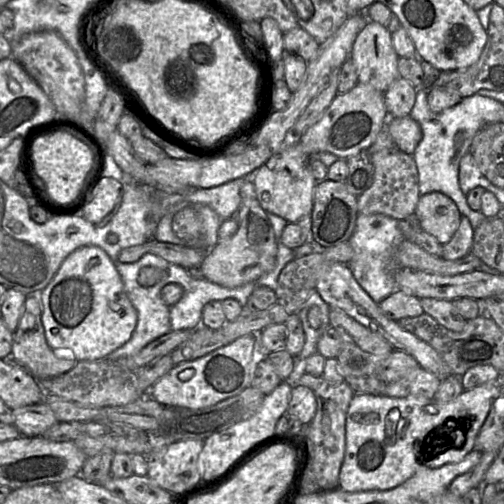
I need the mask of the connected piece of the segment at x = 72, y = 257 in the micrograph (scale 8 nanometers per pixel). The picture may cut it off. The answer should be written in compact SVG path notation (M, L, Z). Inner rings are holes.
M83 246L73 251L62 263L51 282L40 292L42 324L48 345L56 354L70 352L77 361L97 361L130 340L138 315L129 300L115 263L100 247Z

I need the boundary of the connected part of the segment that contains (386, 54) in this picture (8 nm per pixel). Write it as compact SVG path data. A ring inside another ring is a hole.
M368 21L357 35L350 57L357 70L358 83L385 92L398 75L398 58L392 33L378 22Z

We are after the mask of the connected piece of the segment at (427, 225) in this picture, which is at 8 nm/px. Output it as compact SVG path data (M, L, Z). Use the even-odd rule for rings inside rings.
M438 191L420 195L414 214L421 228L442 245L451 240L462 216L455 202Z

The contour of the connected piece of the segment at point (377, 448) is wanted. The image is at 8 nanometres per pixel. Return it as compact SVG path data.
M499 379L499 382L487 382L464 390L457 398L446 403L423 396L388 397L356 393L346 416L345 455L339 474L339 487L348 492L390 490L412 477L418 463L429 468L439 468L445 464L460 462L474 450L477 435L500 389Z

